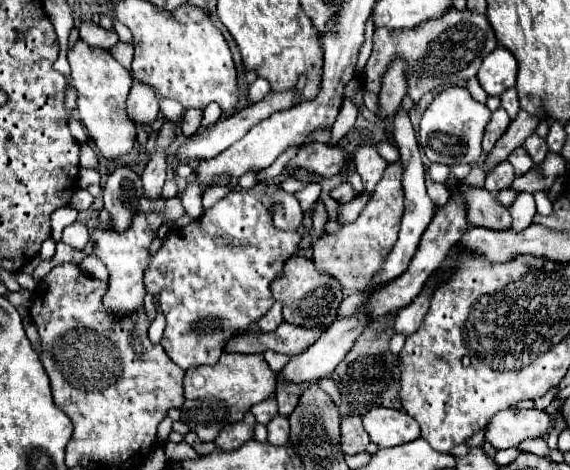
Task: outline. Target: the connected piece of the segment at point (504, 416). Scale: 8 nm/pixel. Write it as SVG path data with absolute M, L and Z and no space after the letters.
M508 408L498 412L484 428L486 442L496 450L506 450L516 446L526 438L542 438L550 432L552 420L544 410L522 410Z

